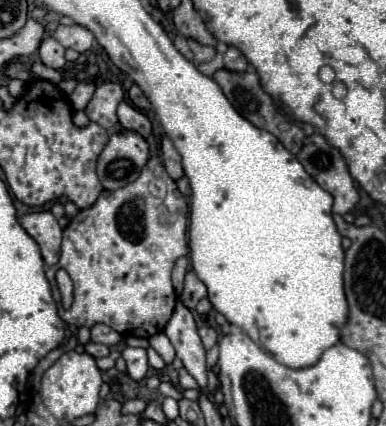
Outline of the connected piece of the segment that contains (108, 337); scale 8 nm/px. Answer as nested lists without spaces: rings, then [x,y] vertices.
[[[94,324],[92,328],[92,342],[100,342],[100,344],[106,344],[106,346],[112,346],[112,344],[118,344],[120,340],[123,340],[123,336],[120,336],[116,330],[112,330],[110,326],[106,324]]]

